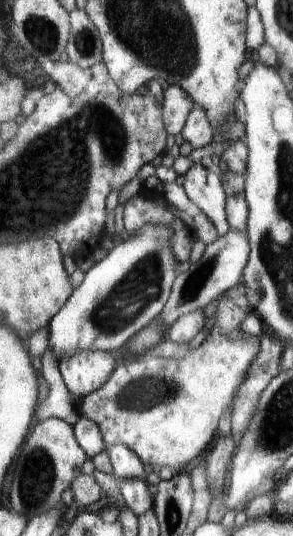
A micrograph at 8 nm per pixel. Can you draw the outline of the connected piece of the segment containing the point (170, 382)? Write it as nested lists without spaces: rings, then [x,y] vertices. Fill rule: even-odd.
[[[223,296],[217,302],[215,324],[207,339],[199,348],[189,348],[182,359],[157,358],[148,356],[143,360],[125,360],[114,369],[113,375],[102,388],[91,392],[86,398],[77,399],[80,414],[87,414],[101,432],[104,446],[123,444],[137,456],[146,469],[171,468],[173,473],[190,469],[205,452],[211,448],[217,424],[227,408],[233,404],[233,398],[239,390],[239,384],[245,380],[247,370],[260,350],[260,339],[243,340],[239,326],[245,319],[247,309],[233,303],[231,298]]]

